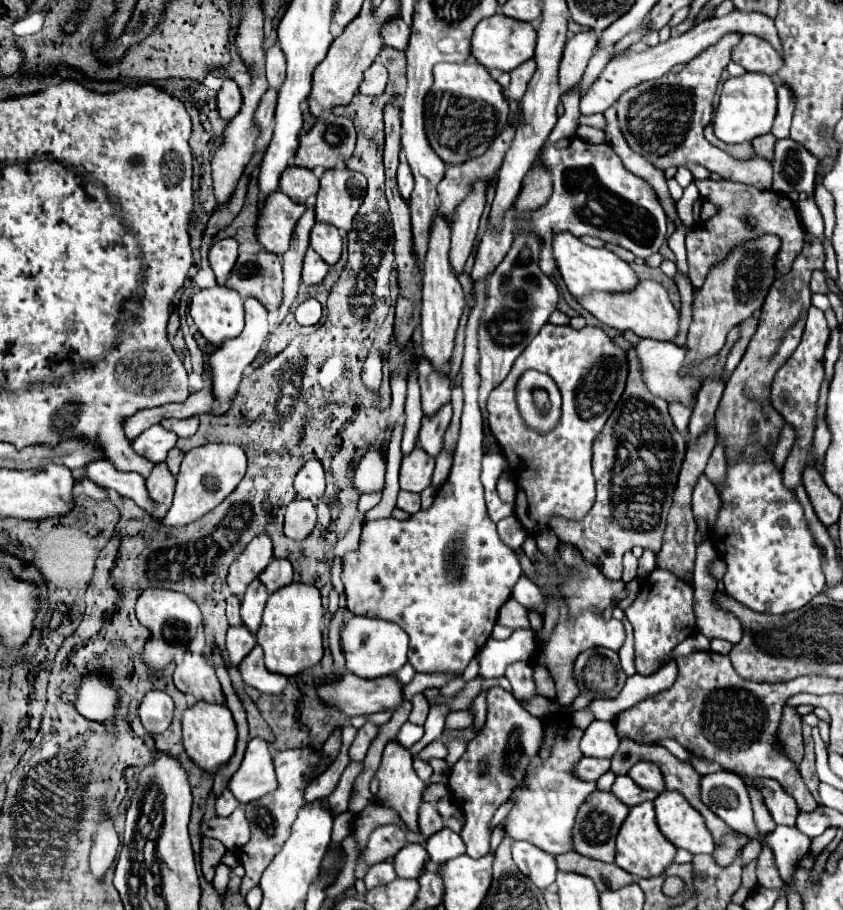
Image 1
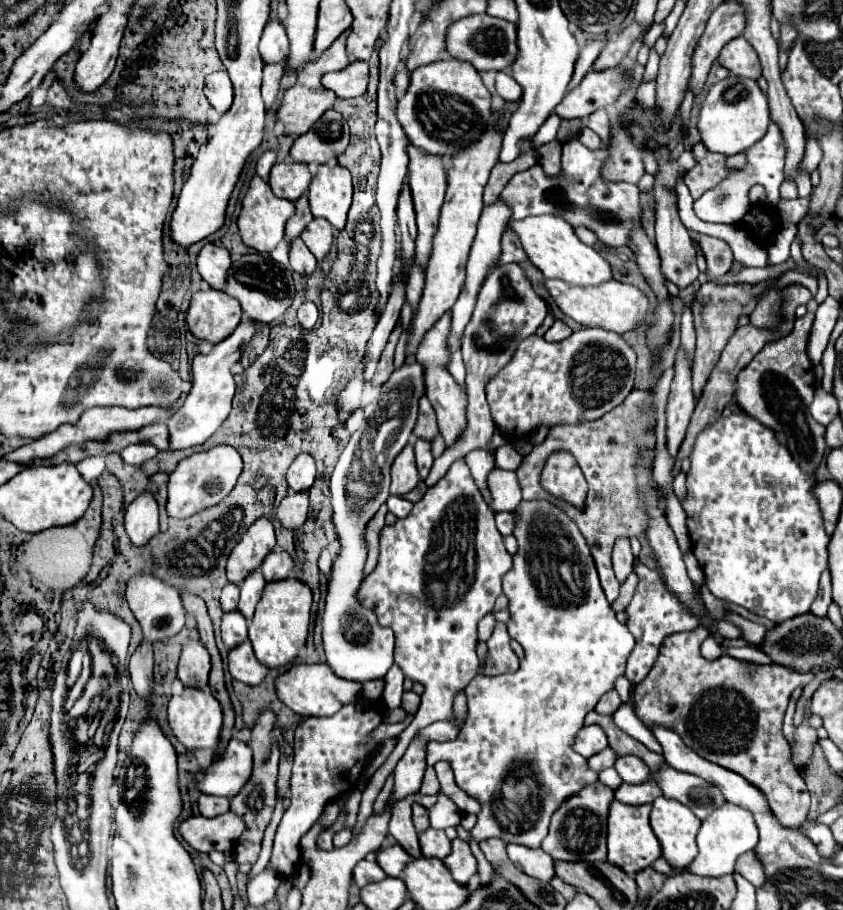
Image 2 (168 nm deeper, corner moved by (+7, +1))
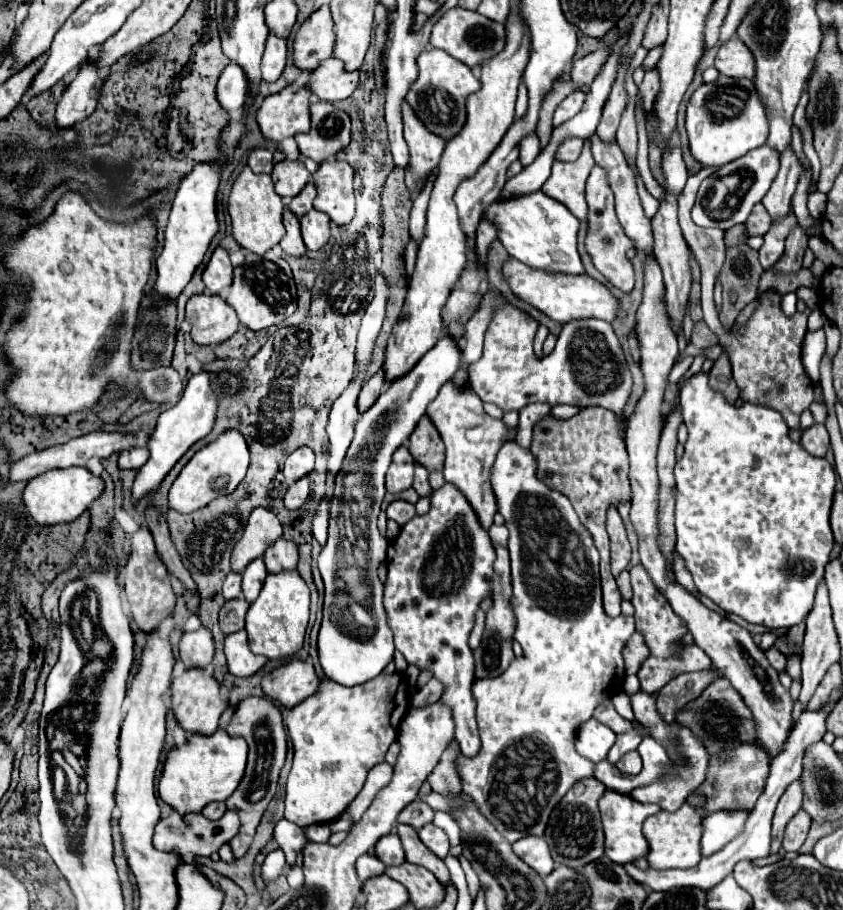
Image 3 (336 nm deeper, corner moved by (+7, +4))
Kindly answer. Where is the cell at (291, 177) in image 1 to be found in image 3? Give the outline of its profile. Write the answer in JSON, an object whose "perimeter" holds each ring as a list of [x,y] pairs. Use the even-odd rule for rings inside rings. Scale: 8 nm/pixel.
{"perimeter":[[[284,159],[280,161],[274,171],[272,171],[272,181],[276,185],[276,193],[282,199],[292,199],[296,197],[304,185],[310,181],[310,173],[306,171],[302,161],[290,161]]]}

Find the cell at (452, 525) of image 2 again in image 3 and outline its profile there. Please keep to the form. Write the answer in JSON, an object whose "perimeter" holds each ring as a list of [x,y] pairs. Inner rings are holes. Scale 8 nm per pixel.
{"perimeter":[[[446,483],[432,493],[430,511],[422,517],[408,521],[400,535],[388,545],[388,579],[384,585],[384,607],[388,613],[388,625],[394,633],[396,649],[406,657],[408,663],[430,669],[438,681],[444,683],[442,703],[450,705],[456,723],[456,739],[460,743],[462,755],[474,757],[480,751],[480,735],[474,717],[474,697],[470,687],[474,683],[474,657],[468,645],[470,631],[474,627],[474,613],[480,607],[480,601],[490,593],[490,577],[494,575],[494,549],[488,533],[478,525],[474,511],[470,509],[466,497]]]}

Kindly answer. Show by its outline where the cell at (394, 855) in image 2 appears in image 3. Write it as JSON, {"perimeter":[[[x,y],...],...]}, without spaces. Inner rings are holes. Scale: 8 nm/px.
{"perimeter":[[[388,833],[376,843],[376,857],[384,865],[402,865],[404,863],[404,849],[400,837],[396,833]]]}

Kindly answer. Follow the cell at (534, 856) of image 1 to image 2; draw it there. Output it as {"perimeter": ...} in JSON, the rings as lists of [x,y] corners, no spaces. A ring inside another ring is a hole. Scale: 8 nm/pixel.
{"perimeter":[[[508,844],[508,858],[520,872],[540,882],[550,882],[554,878],[554,860],[542,852],[542,848],[530,850],[520,844]]]}

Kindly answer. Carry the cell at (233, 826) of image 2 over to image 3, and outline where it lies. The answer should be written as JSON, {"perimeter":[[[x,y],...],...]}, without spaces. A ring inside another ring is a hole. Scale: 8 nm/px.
{"perimeter":[[[172,811],[166,819],[160,819],[156,825],[156,835],[154,835],[154,847],[158,851],[166,853],[178,853],[182,859],[188,857],[210,857],[216,853],[224,843],[228,843],[240,827],[240,819],[236,811],[228,811],[222,821],[210,821],[204,815],[198,817],[178,817],[176,811]]]}

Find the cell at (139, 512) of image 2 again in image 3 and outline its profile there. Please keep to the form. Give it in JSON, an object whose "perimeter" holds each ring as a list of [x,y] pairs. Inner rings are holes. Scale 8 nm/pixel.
{"perimeter":[[[140,527],[140,531],[132,535],[132,555],[126,563],[126,567],[122,569],[122,583],[124,583],[124,593],[126,593],[126,601],[130,605],[132,619],[144,633],[150,633],[174,611],[176,595],[172,591],[166,567],[156,553],[148,527]]]}

